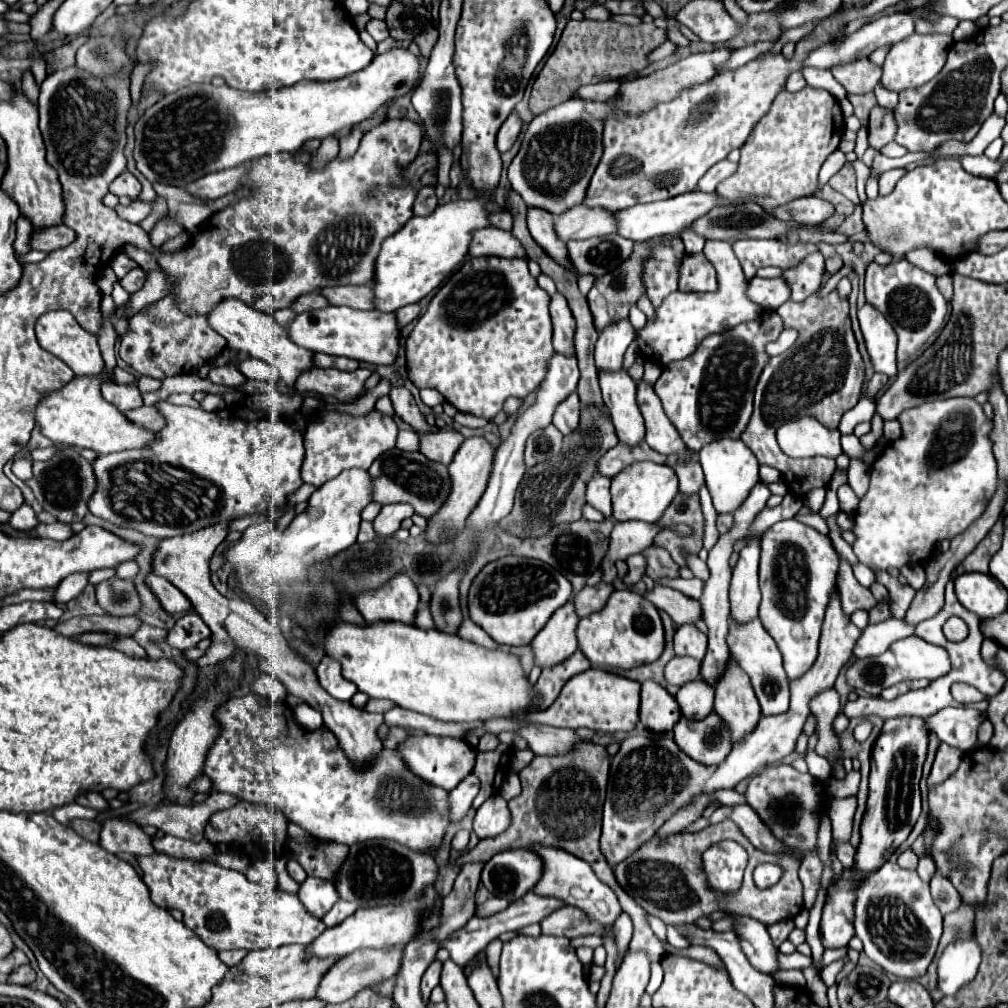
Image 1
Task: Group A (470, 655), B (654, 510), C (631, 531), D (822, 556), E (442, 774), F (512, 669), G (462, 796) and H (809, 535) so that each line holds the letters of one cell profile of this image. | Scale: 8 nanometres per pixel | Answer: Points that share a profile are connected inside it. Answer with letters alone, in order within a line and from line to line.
A F
B
C
D H
E
G

